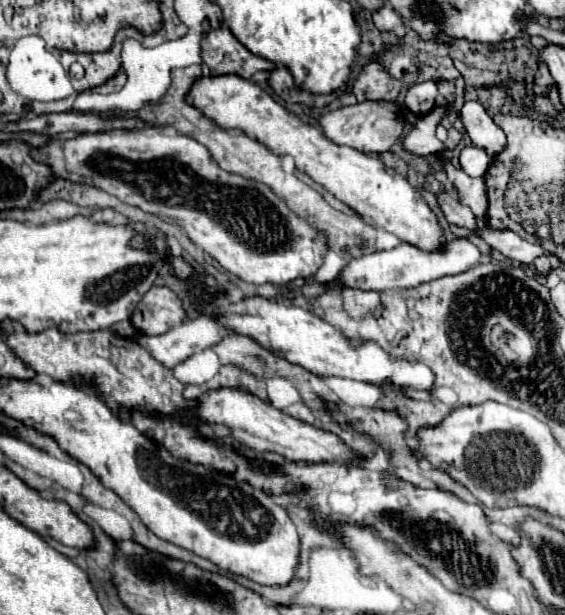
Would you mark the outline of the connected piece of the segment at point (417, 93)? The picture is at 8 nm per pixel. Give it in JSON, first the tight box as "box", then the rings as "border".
{"box":[406,81,438,117],"border":[[[426,81],[426,83],[414,83],[408,87],[406,93],[406,107],[416,115],[424,117],[430,113],[436,105],[436,95],[438,95],[438,85],[436,81]]]}

